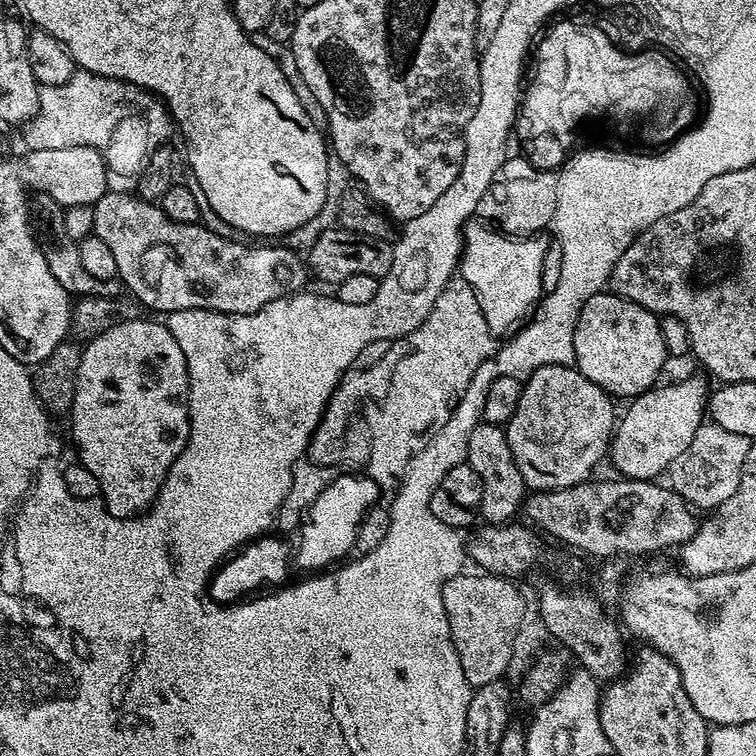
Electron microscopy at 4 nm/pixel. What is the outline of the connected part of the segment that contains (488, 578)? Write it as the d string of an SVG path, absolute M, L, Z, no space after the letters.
M461 574L447 580L442 586L442 606L446 606L446 618L450 622L458 662L462 662L462 674L466 674L466 682L473 689L478 689L505 675L526 599L512 585L515 583L511 579L491 574L468 575Z

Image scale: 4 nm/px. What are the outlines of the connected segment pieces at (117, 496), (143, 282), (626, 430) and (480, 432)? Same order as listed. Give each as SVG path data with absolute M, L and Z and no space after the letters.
M147 318L131 320L122 325L122 330L119 327L114 327L87 341L80 354L74 402L70 409L71 416L72 440L76 443L77 450L80 451L80 460L84 463L85 470L96 479L96 484L100 487L101 494L104 495L102 503L109 514L114 518L131 520L132 517L139 516L151 508L160 492L160 487L163 486L164 480L168 476L170 466L174 466L178 454L182 454L190 430L190 422L188 421L188 367L186 366L186 358L182 354L182 346L178 346L174 334L170 334L167 323L155 324L154 321L147 320Z
M121 192L116 200L111 198L103 198L92 205L94 210L94 226L92 231L98 238L102 238L102 242L106 242L106 246L114 253L114 259L118 265L116 275L124 284L125 289L135 299L139 300L145 309L153 308L156 312L167 314L174 310L190 310L191 308L205 308L211 312L229 312L237 316L238 314L246 314L247 312L256 312L262 306L266 306L270 302L274 302L278 298L289 295L293 292L301 291L305 287L304 284L310 280L310 272L306 267L305 261L296 252L291 252L288 248L259 248L259 243L244 242L248 244L239 244L236 240L227 240L224 236L219 236L216 232L211 232L210 229L204 228L203 223L199 224L183 224L182 222L174 222L170 217L160 209L159 203L150 200L141 200L139 196L132 192Z
M690 378L680 382L674 382L666 387L659 385L651 387L640 396L633 397L625 414L621 415L613 433L612 442L609 445L608 456L619 471L621 477L630 480L651 480L661 477L678 458L682 451L690 446L691 439L704 423L707 411L708 389L700 378Z
M479 423L470 430L467 464L482 482L482 502L480 514L485 525L507 524L517 519L523 509L526 485L522 478L522 470L518 470L518 462L514 462L514 454L510 450L508 433L501 425Z

